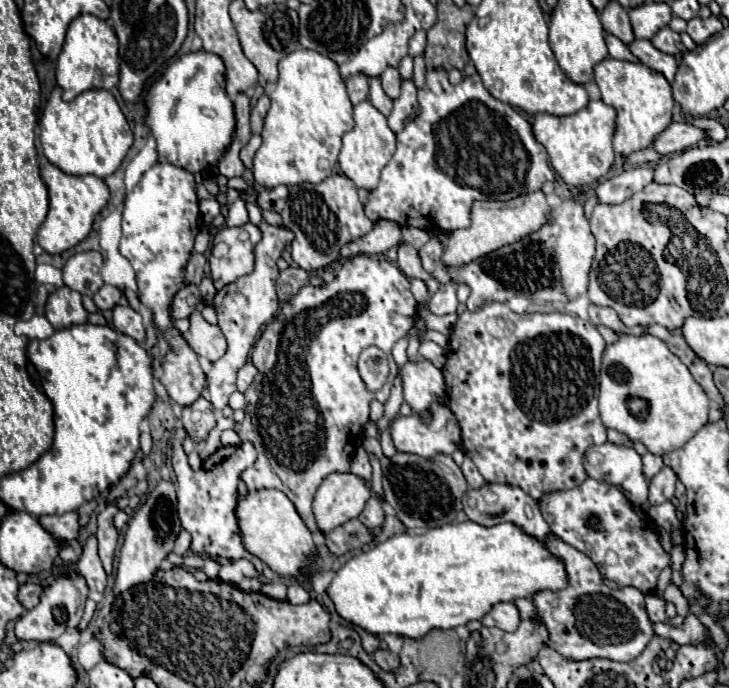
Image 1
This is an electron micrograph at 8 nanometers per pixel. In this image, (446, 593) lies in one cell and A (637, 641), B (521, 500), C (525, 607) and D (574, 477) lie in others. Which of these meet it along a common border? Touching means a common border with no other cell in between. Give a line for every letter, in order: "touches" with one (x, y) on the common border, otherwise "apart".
A: touches (563, 567)
B: touches (505, 522)
C: touches (520, 597)
D: apart

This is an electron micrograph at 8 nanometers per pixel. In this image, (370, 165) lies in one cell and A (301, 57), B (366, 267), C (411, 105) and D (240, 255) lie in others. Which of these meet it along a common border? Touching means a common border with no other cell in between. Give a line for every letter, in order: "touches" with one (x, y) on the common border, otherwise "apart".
A: touches (343, 135)
B: apart
C: touches (389, 126)
D: apart

